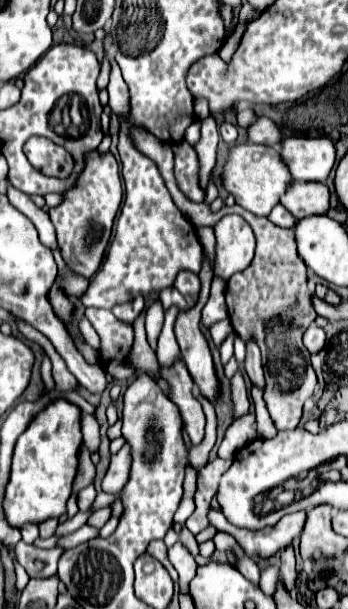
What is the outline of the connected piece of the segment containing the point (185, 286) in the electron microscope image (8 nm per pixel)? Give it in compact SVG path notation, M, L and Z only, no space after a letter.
M180 270L180 274L176 276L176 282L174 282L174 288L180 290L180 294L198 296L198 292L200 292L200 280L190 270L188 272L186 270Z

